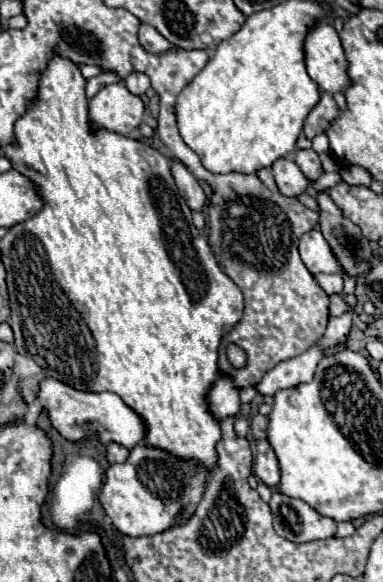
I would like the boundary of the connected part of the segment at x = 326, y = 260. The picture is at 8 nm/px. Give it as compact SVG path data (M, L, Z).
M313 229L307 235L303 235L303 239L299 241L299 253L301 253L303 263L307 265L307 269L313 275L317 275L317 273L339 273L339 275L343 275L345 273L319 229Z

